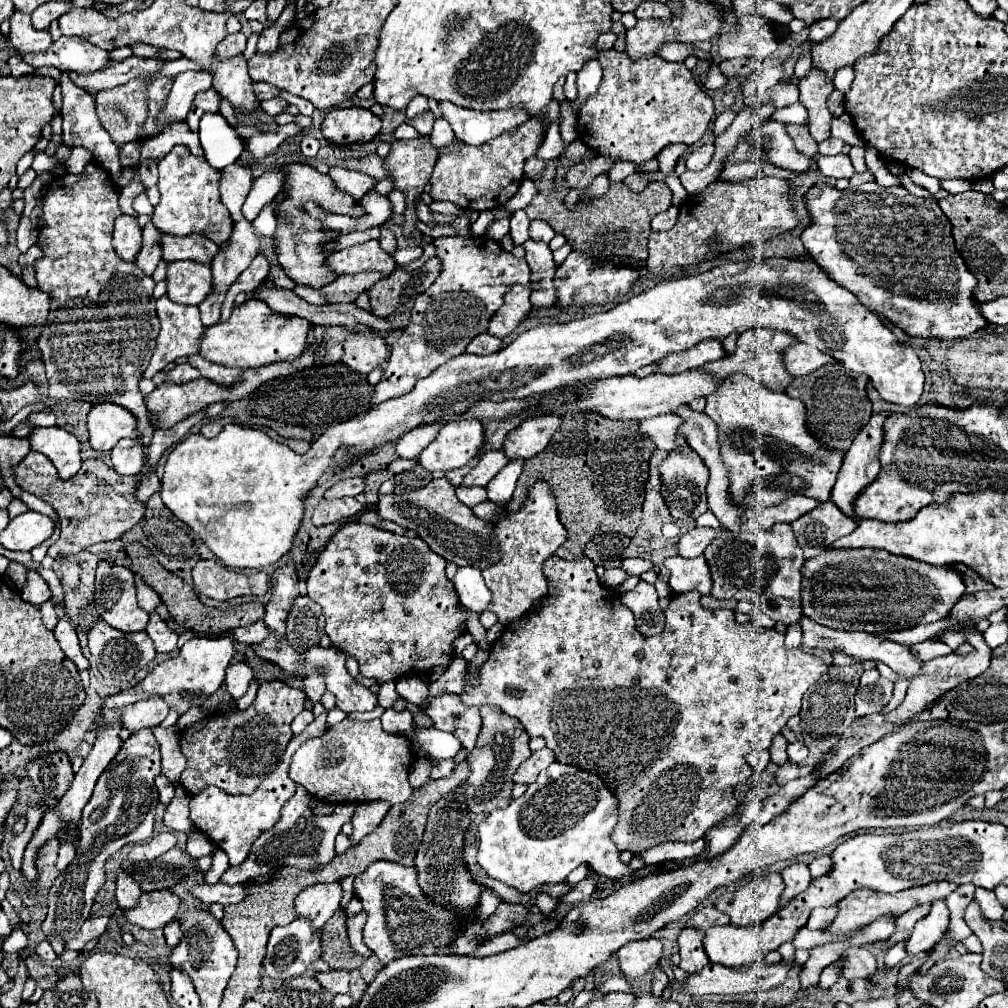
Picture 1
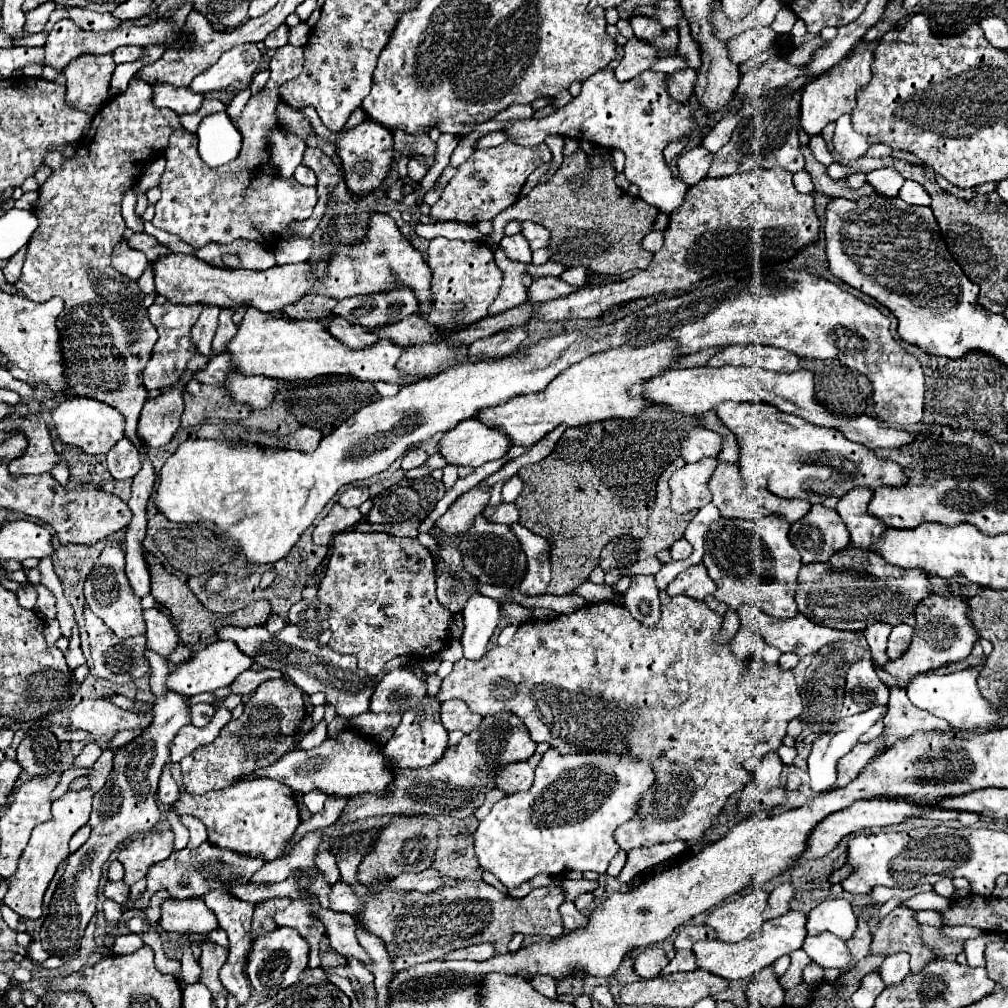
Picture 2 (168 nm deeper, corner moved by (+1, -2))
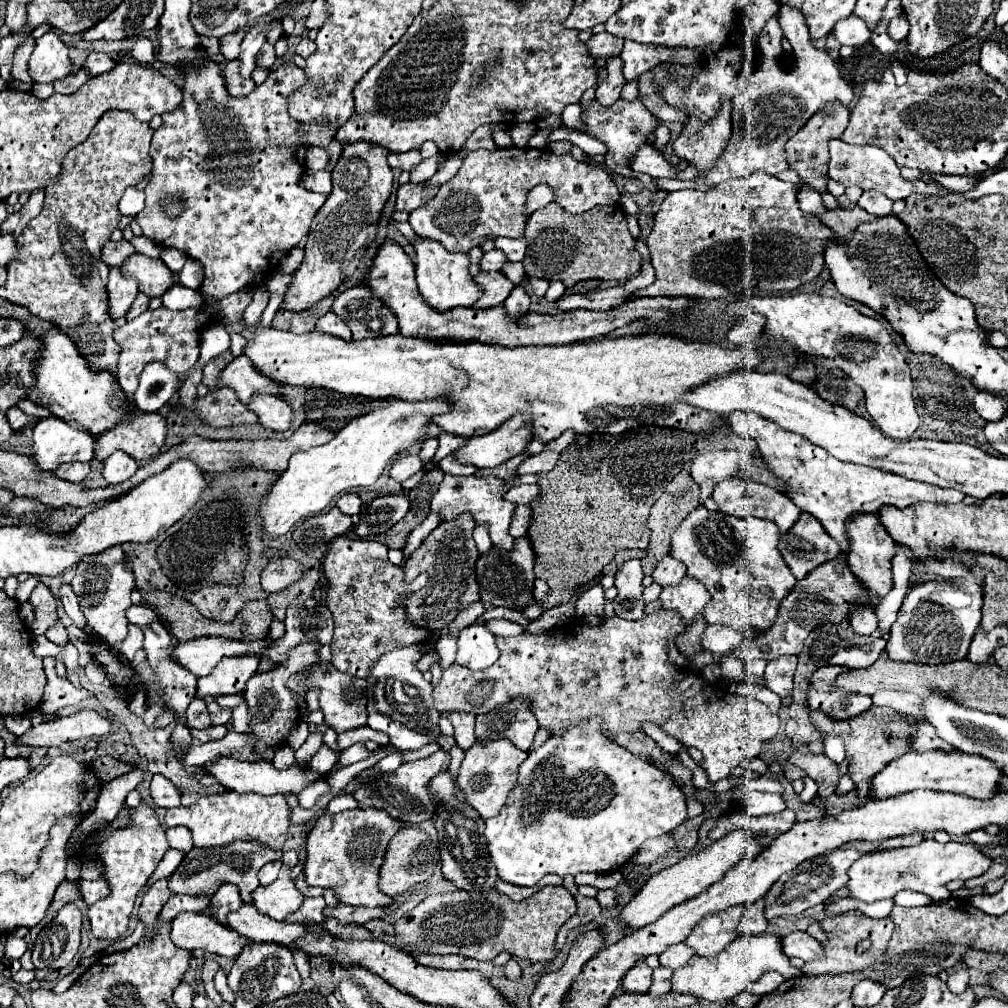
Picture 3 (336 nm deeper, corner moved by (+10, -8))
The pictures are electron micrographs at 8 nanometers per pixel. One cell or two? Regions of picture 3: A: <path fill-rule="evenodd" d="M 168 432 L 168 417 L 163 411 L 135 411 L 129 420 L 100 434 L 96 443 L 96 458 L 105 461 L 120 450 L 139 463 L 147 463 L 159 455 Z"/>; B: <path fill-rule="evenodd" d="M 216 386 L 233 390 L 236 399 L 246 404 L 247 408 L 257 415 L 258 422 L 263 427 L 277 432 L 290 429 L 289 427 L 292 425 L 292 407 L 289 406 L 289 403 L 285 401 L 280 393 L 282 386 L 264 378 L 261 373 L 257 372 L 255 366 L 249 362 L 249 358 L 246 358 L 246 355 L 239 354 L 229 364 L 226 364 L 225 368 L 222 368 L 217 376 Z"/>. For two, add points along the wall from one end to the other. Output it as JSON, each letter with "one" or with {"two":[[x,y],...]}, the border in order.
{"A":"one","B":{"two":[[280,395],[273,392],[258,391],[245,403]]}}

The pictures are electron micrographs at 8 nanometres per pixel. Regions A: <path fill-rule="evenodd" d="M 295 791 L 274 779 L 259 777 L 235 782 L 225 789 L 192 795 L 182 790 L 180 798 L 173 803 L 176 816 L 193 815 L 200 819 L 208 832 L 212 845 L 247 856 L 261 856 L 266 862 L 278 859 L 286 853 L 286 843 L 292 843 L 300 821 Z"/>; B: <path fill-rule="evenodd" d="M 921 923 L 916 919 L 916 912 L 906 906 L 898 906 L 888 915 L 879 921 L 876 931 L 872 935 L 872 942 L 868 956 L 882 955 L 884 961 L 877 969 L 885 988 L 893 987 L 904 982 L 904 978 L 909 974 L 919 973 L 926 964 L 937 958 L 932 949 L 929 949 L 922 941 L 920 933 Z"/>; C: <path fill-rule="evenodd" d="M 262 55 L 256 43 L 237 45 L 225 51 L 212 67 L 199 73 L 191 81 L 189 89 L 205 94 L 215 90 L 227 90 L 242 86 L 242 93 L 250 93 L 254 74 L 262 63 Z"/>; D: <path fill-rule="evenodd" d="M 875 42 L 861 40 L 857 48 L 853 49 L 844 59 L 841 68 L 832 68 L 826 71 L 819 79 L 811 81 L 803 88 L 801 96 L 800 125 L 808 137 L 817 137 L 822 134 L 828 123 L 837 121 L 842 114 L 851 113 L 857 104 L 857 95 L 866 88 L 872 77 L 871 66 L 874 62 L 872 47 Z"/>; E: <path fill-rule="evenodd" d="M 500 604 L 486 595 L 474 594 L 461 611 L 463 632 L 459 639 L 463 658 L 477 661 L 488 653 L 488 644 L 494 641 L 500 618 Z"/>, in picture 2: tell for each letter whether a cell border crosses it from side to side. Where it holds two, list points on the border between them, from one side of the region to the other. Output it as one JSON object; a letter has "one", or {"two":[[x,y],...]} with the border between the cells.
{"A":"one","B":{"two":[[885,956],[896,952],[905,952],[909,957],[909,973]]},"C":"one","D":"one","E":"one"}

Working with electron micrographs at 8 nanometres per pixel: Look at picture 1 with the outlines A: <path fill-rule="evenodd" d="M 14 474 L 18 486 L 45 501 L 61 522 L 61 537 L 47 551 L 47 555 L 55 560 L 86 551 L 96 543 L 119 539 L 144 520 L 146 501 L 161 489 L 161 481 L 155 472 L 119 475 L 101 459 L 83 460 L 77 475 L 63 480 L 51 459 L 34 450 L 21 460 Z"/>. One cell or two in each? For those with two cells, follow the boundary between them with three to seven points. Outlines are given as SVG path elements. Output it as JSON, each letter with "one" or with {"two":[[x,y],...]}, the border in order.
{"A":{"two":[[144,473],[135,486],[135,496],[145,504]]}}

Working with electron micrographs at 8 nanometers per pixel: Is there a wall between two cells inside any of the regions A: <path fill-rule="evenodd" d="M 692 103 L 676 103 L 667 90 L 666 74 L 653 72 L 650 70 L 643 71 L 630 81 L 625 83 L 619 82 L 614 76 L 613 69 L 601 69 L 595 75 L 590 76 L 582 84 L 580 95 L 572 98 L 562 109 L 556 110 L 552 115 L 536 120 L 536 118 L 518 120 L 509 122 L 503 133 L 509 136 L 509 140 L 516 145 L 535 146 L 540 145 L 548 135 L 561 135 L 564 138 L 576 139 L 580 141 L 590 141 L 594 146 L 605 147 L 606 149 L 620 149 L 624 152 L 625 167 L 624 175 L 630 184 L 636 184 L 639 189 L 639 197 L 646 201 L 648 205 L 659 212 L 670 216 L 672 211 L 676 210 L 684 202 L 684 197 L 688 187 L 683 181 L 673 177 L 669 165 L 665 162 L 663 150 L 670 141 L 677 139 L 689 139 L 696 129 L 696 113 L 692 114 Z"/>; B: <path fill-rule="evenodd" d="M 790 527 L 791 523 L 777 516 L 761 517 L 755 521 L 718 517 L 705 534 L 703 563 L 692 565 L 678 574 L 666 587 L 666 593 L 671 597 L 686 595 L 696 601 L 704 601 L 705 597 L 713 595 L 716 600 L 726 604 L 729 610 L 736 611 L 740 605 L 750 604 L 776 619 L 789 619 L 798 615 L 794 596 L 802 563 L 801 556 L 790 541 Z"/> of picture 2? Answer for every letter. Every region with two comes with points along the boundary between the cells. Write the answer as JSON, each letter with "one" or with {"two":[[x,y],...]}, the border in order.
{"A":"one","B":{"two":[[703,563],[709,578],[716,586],[713,594]]}}

